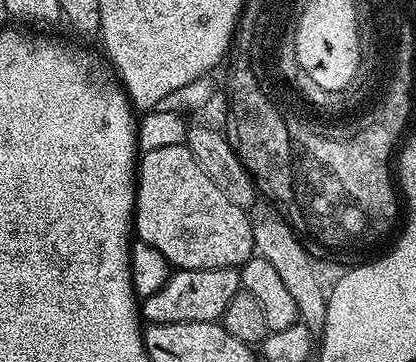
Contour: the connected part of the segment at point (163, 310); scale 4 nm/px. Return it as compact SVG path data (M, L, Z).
M233 267L221 269L172 270L171 276L148 299L142 300L141 315L148 324L188 323L201 321L214 323L222 320L229 301L241 290L239 271Z

